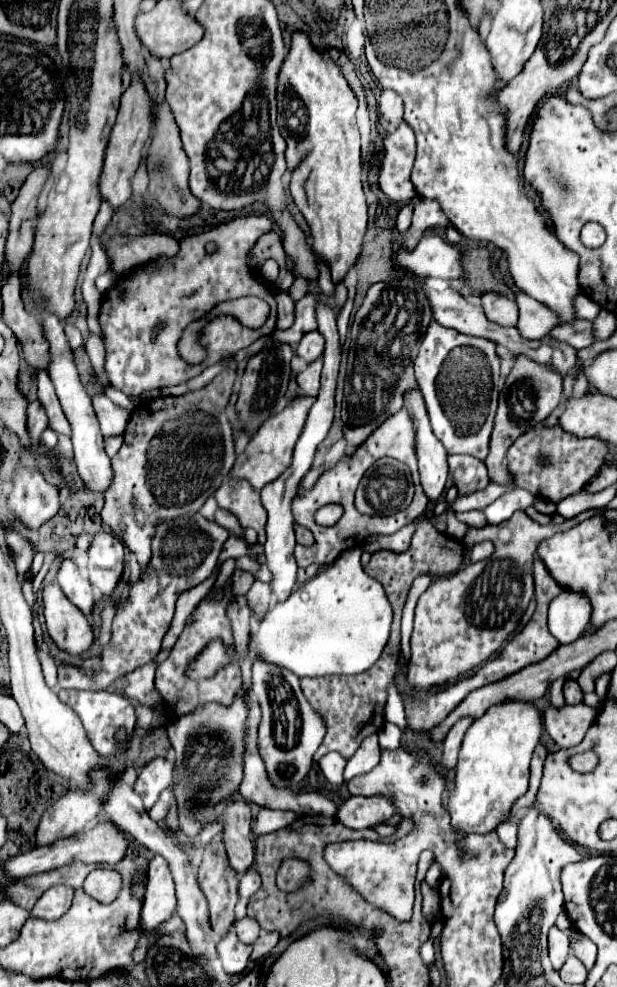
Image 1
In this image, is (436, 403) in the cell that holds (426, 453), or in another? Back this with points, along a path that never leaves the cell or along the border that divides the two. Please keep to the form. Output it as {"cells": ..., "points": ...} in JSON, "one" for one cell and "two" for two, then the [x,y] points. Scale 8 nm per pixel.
{"cells":"two","points":[[418,388],[423,394],[433,433],[443,444],[448,455]]}

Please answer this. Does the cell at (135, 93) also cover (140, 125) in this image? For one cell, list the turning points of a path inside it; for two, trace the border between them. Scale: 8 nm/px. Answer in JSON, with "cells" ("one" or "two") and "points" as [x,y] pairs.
{"cells":"one","points":[[137,109]]}

